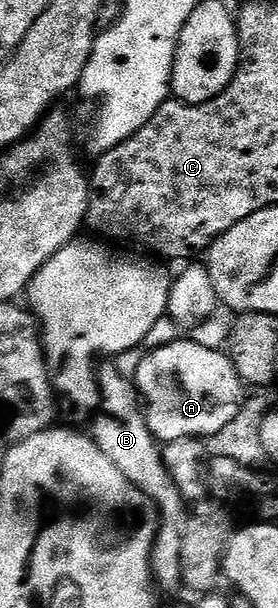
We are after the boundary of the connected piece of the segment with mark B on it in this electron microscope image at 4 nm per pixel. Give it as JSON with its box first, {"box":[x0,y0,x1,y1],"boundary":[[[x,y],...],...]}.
{"box":[93,365,185,587],"boundary":[[[115,365],[100,366],[97,371],[98,398],[101,400],[103,415],[95,423],[93,438],[95,444],[129,477],[134,487],[138,487],[152,504],[159,506],[161,526],[157,531],[157,538],[153,548],[153,575],[163,587],[179,587],[182,580],[181,553],[185,526],[185,500],[183,494],[172,481],[167,467],[163,464],[163,452],[160,444],[152,435],[144,404],[141,402],[139,388],[132,380],[121,377]]]}

